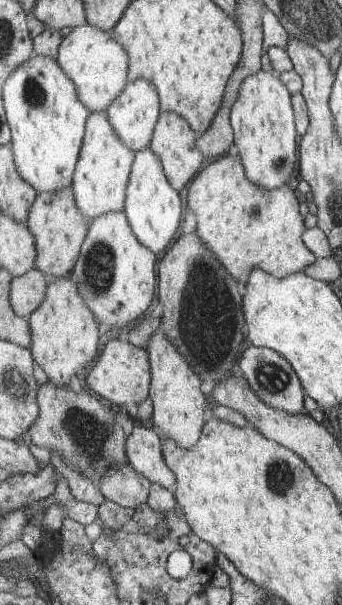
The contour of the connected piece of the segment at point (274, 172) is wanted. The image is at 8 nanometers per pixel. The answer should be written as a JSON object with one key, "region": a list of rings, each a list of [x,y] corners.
{"region":[[[264,70],[258,71],[248,77],[241,86],[241,93],[235,102],[231,112],[231,125],[235,130],[235,151],[243,160],[249,181],[265,189],[279,189],[287,185],[290,178],[298,176],[298,135],[297,124],[295,123],[295,110],[293,107],[293,94],[282,82],[280,76],[270,74]]]}

